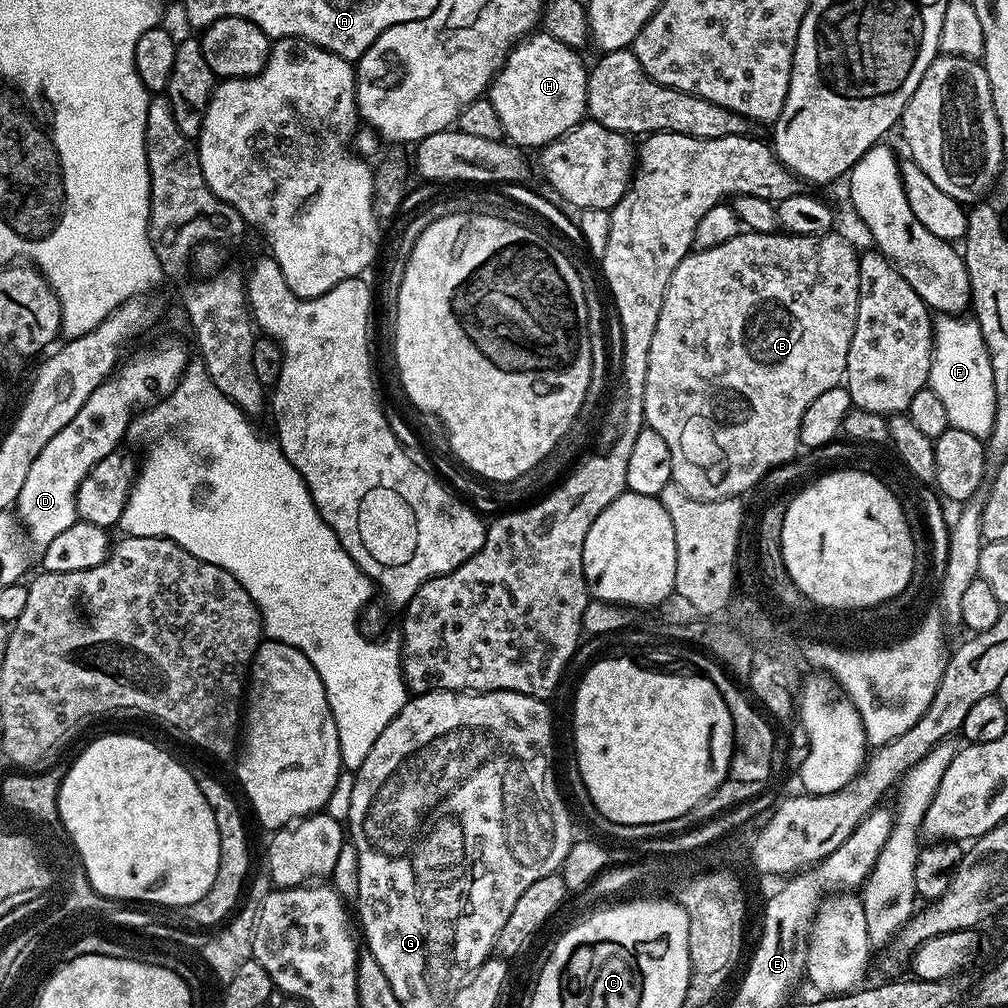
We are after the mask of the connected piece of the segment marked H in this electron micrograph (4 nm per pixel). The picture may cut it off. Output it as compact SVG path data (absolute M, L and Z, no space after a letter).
M533 31L513 47L504 59L491 84L486 98L502 121L502 130L511 143L521 149L539 150L565 136L571 128L585 119L588 111L588 74L577 49L558 42L548 32Z

